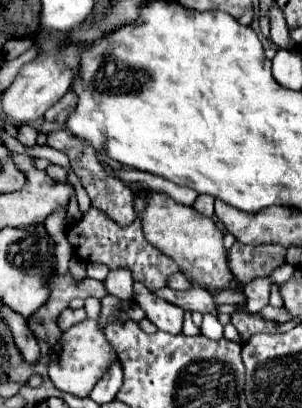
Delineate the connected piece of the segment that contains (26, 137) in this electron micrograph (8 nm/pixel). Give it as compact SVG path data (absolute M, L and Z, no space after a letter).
M20 125L18 127L18 137L16 137L24 147L34 147L38 139L38 131L30 125Z

